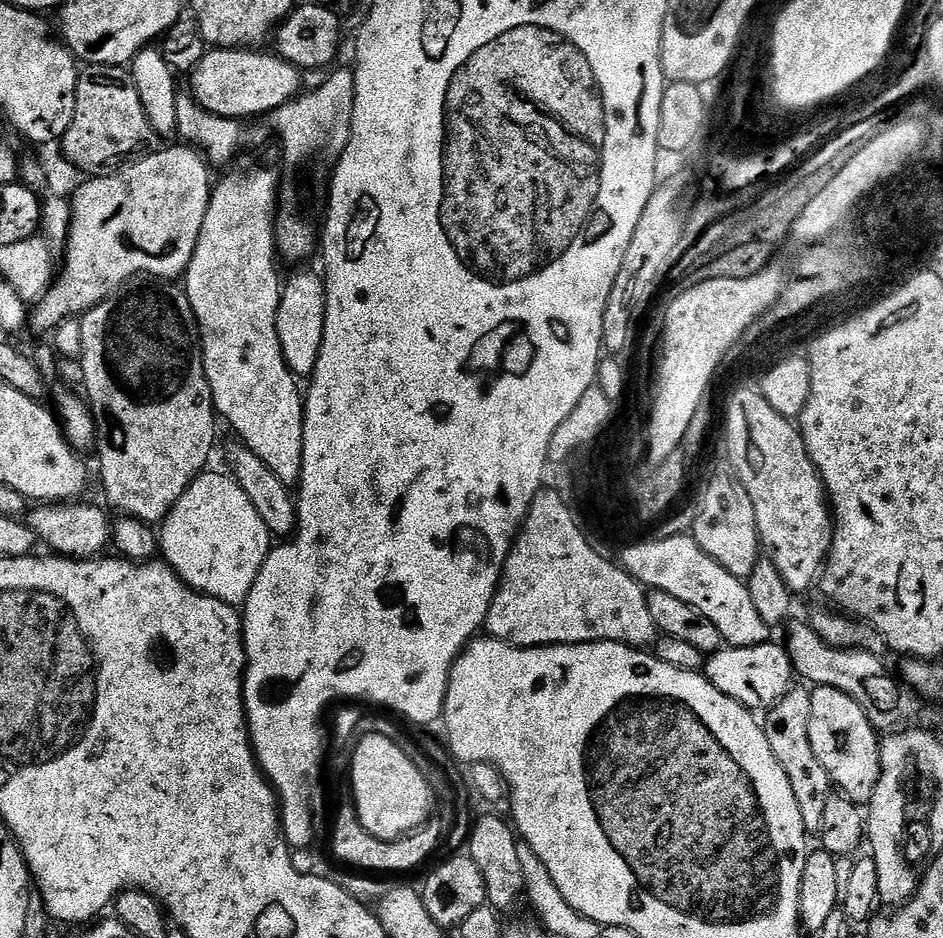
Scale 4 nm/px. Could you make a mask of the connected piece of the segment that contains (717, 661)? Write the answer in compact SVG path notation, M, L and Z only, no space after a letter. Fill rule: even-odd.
M769 642L758 646L733 648L725 646L707 657L702 674L726 698L738 702L756 714L767 713L793 687L792 663L785 647Z

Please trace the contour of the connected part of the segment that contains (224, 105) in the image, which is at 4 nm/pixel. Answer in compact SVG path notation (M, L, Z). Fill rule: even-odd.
M212 48L205 51L202 62L190 73L190 95L208 112L225 120L243 121L244 116L267 117L278 106L296 99L300 88L301 69L280 59L271 51L243 48Z

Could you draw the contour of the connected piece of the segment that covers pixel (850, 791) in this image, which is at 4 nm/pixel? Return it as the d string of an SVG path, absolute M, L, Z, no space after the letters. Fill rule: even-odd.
M815 687L811 693L811 749L841 795L858 806L866 804L880 777L879 735L862 708L848 694L834 687Z

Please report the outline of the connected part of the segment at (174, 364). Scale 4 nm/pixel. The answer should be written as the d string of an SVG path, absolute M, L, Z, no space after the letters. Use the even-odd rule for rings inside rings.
M140 278L129 282L117 292L107 296L98 306L94 306L79 317L82 332L82 350L78 359L80 372L84 375L84 392L86 403L95 420L94 451L100 455L100 480L104 483L104 496L117 508L121 517L140 520L149 526L163 525L170 510L182 498L182 494L209 467L208 459L212 456L212 447L216 444L216 424L218 413L212 405L210 382L206 382L206 370L202 362L200 345L200 327L194 318L187 291L179 283L159 278Z

